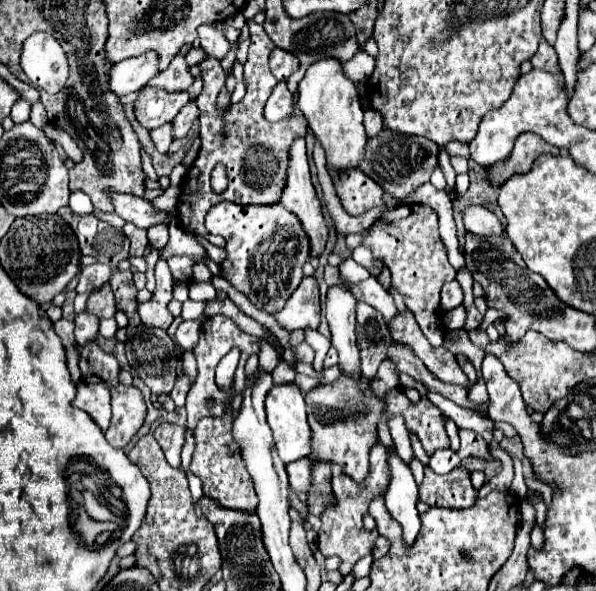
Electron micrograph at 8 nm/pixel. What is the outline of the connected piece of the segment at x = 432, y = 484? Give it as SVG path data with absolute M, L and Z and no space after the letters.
M425 465L425 477L419 485L419 499L429 507L467 509L477 501L477 491L471 485L471 473L465 467L439 475Z

